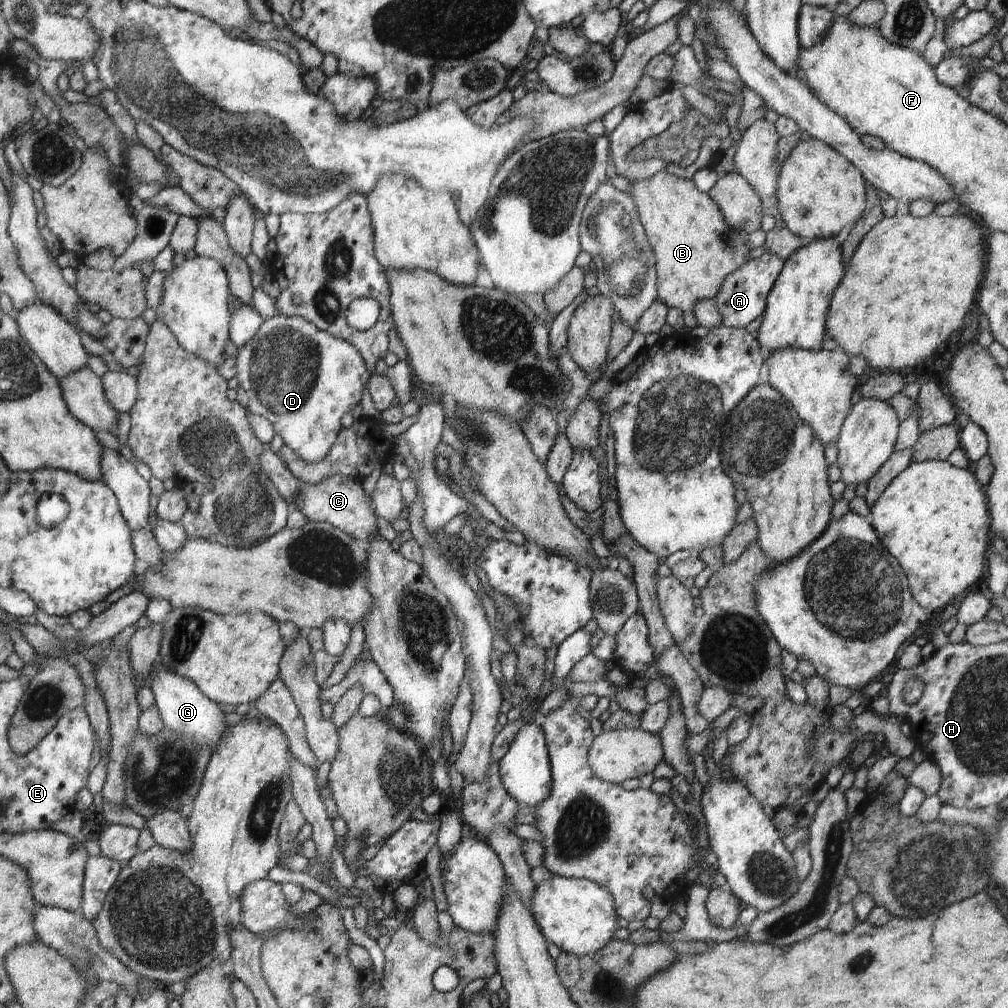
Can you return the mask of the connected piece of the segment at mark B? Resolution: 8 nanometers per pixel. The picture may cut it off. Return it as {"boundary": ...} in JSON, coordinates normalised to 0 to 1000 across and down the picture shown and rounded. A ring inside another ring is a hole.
{"boundary":[[[656,168],[648,176],[628,181],[623,192],[629,197],[643,242],[650,252],[652,296],[664,306],[688,310],[689,300],[696,297],[708,299],[718,277],[743,258],[740,255],[745,247],[740,243],[742,233],[723,225],[708,197],[702,191],[692,188],[688,180],[673,177],[662,172],[661,168]]]}

